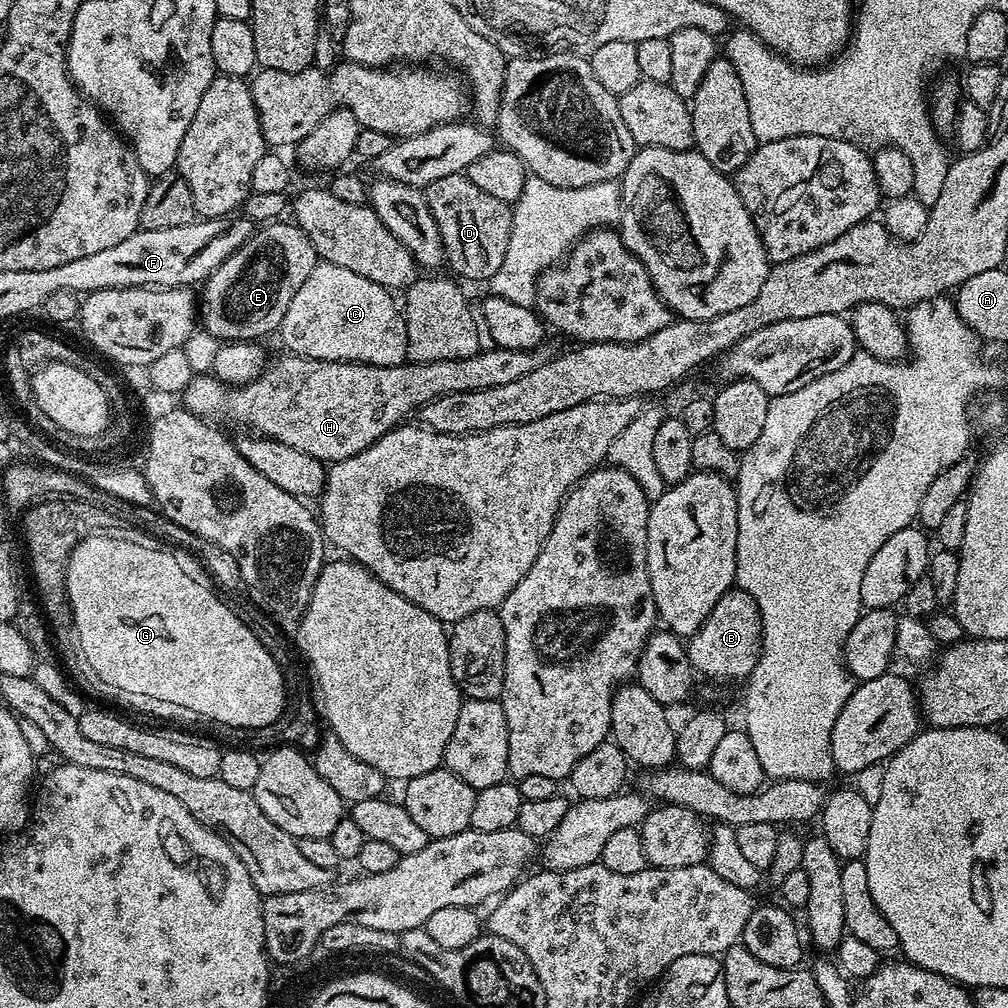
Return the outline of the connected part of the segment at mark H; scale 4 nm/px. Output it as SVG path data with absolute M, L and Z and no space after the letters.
M495 346L481 350L470 358L443 360L442 362L426 362L413 364L405 362L389 368L359 363L340 363L338 361L312 360L284 354L281 360L267 365L256 379L246 383L229 386L212 374L196 374L182 393L183 407L193 412L200 419L209 422L224 420L228 424L241 424L244 430L251 430L258 436L269 436L271 440L282 442L294 450L302 450L302 454L310 454L325 462L345 460L362 450L366 450L378 438L386 435L391 428L397 427L409 419L408 416L421 406L429 404L434 398L445 396L451 392L469 392L470 390L486 390L490 386L506 386L506 382L530 374L530 370L538 370L546 361L551 360L554 352L548 346L531 348L530 350L506 350Z

